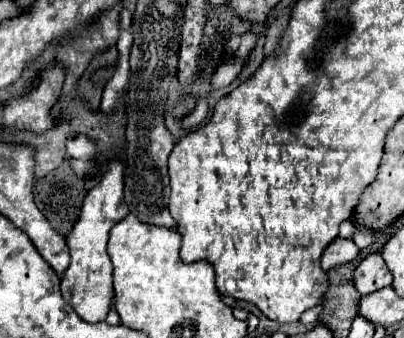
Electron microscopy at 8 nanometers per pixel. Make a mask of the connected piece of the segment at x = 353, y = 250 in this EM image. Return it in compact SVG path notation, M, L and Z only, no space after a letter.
M336 237L332 241L332 245L328 245L328 249L322 253L322 269L328 271L330 267L334 265L340 265L340 263L348 263L348 261L354 261L358 257L360 249L354 245L352 239L342 239L342 237Z

